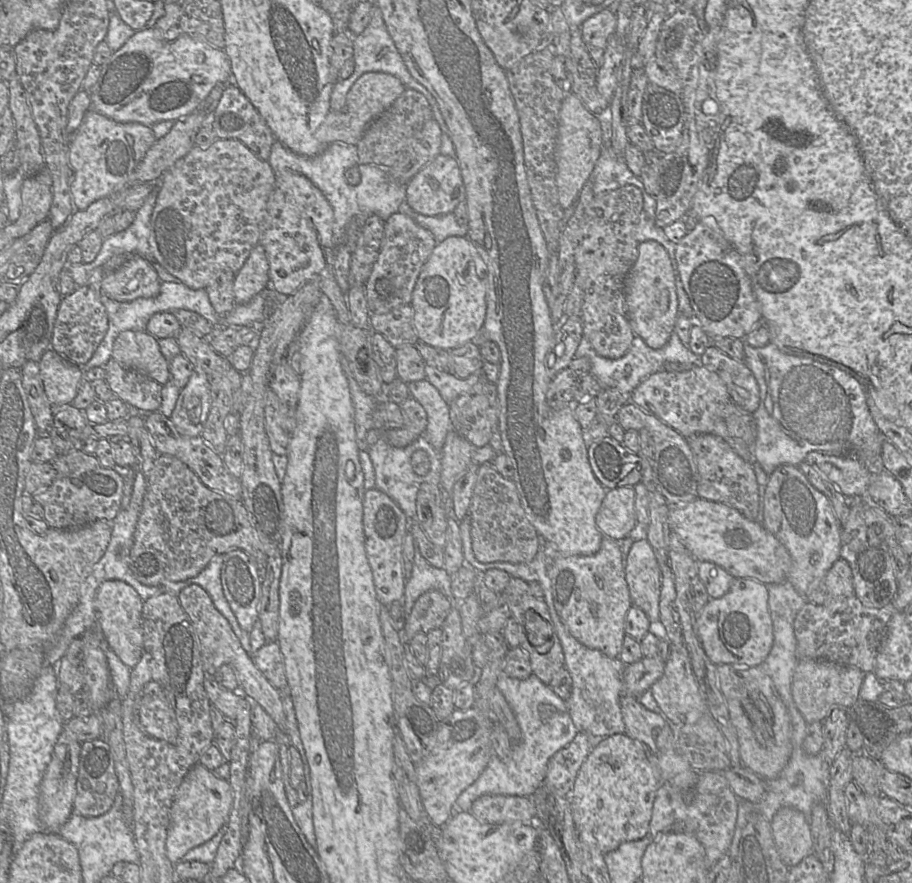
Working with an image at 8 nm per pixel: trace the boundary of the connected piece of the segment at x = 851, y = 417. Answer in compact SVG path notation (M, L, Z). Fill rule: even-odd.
M769 342L763 347L744 343L745 364L753 372L760 392L760 404L753 417L757 424L757 436L752 453L763 471L770 475L778 466L797 466L812 451L827 455L849 456L859 459L869 469L880 469L880 457L884 436L876 425L867 404L863 385L849 373L816 360L790 355Z

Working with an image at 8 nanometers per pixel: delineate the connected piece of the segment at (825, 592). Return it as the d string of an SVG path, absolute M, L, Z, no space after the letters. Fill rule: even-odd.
M840 558L834 562L823 577L809 585L805 599L822 605L830 599L853 595L855 594L851 568L844 559Z

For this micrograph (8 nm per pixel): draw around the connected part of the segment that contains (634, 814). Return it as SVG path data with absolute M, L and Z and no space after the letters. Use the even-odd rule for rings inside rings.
M626 733L603 738L591 749L579 769L574 785L566 797L579 839L595 845L603 854L617 849L622 843L644 838L649 832L654 799L661 785L657 769L648 760L643 747Z

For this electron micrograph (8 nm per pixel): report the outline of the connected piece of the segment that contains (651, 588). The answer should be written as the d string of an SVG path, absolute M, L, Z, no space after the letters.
M646 539L632 544L624 570L632 604L643 610L650 622L658 622L661 573L654 550Z

